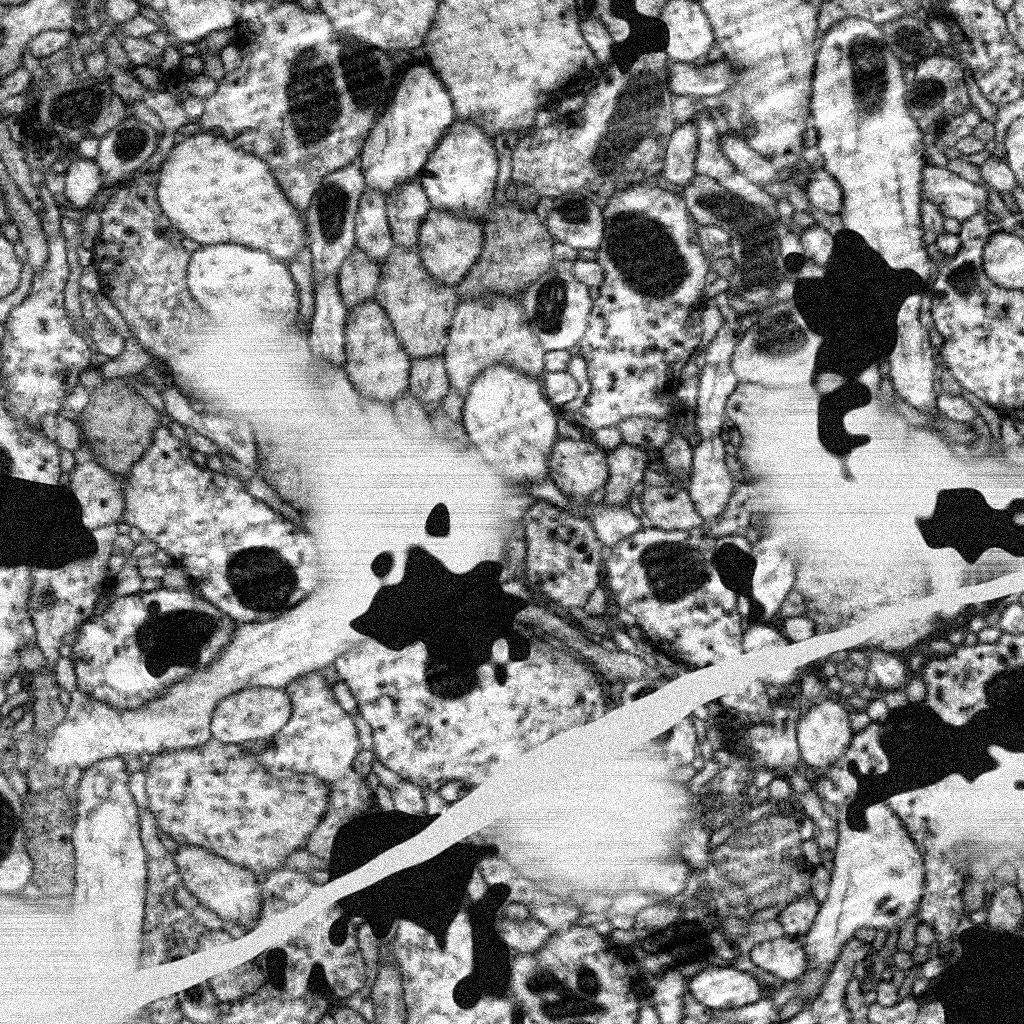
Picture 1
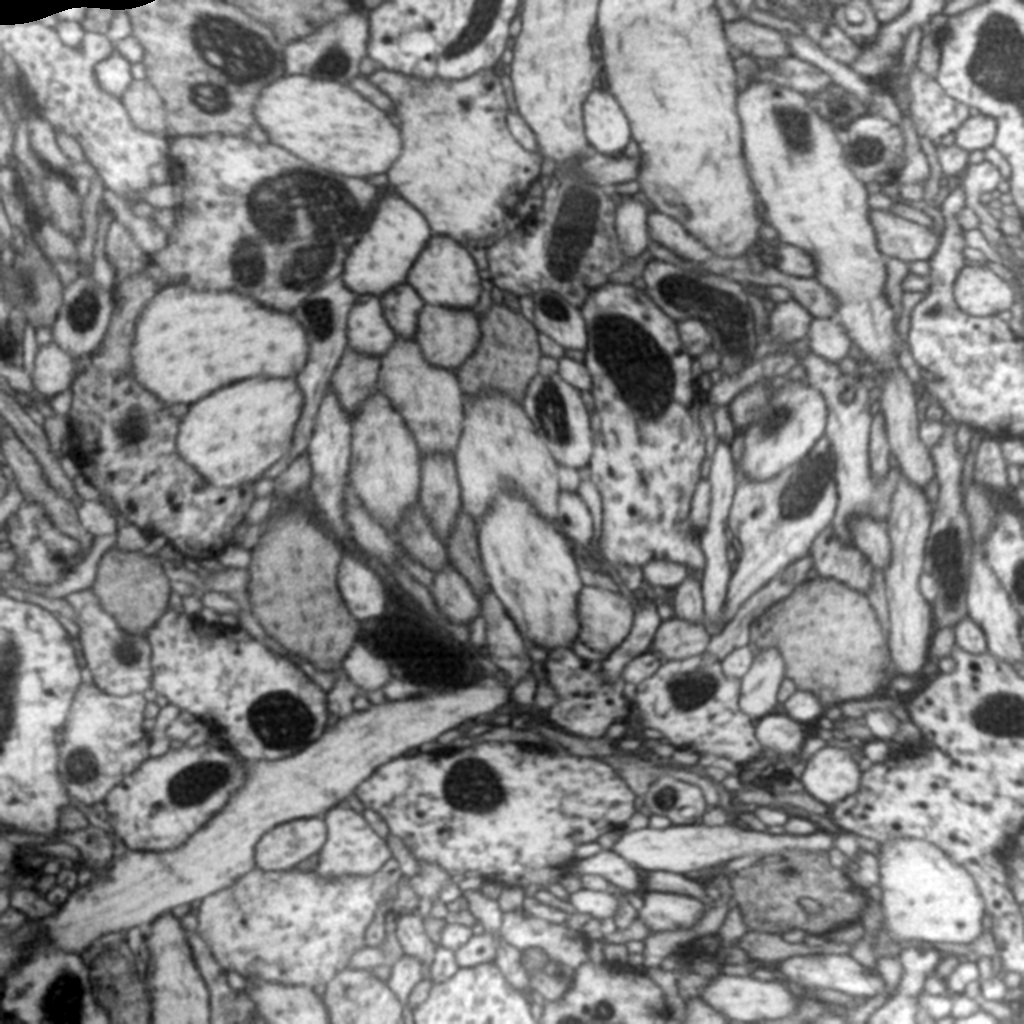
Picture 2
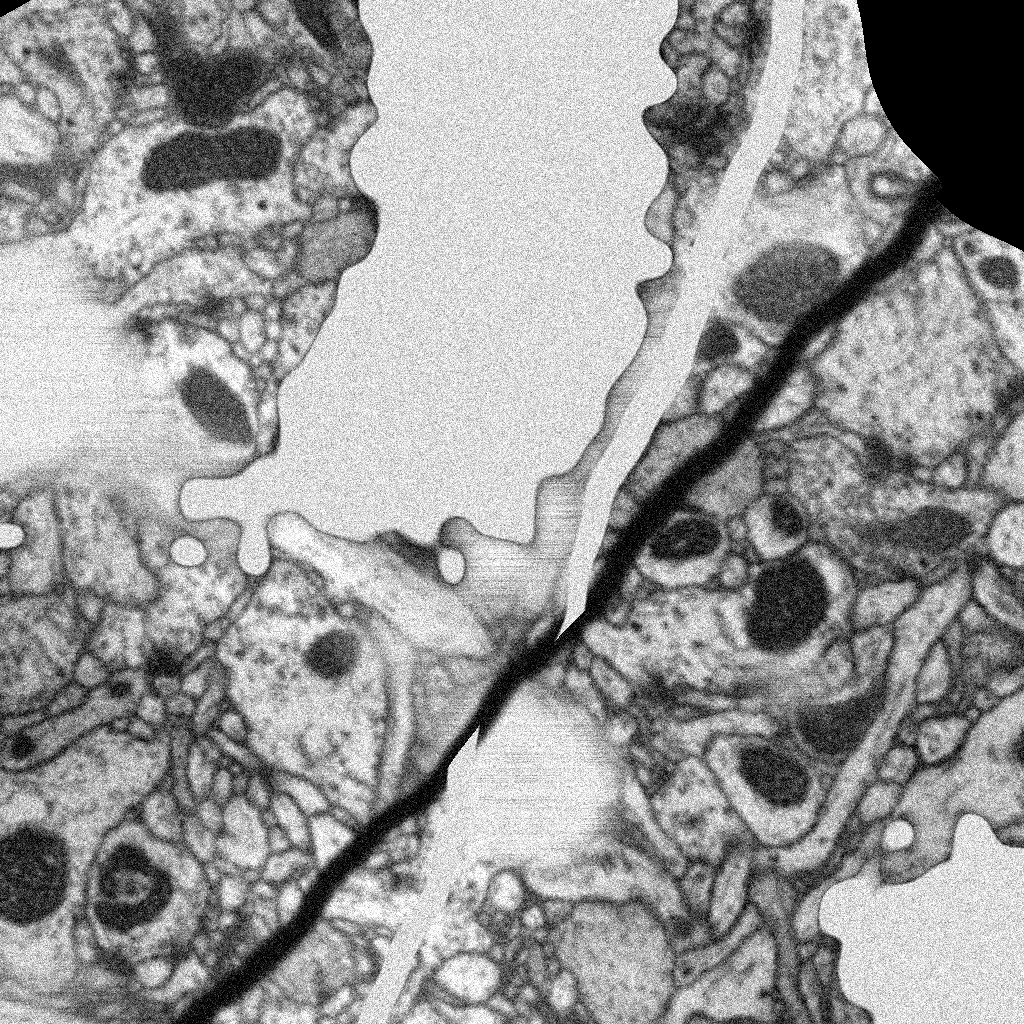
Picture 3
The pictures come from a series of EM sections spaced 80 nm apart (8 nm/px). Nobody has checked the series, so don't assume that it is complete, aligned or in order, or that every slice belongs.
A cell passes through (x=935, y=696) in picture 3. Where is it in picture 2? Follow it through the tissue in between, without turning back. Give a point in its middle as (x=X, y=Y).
(x=662, y=230)

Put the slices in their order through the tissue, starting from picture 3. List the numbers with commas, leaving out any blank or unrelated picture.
3, 1, 2

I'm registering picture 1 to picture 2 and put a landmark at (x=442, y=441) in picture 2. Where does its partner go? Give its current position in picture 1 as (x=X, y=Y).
(x=432, y=359)

